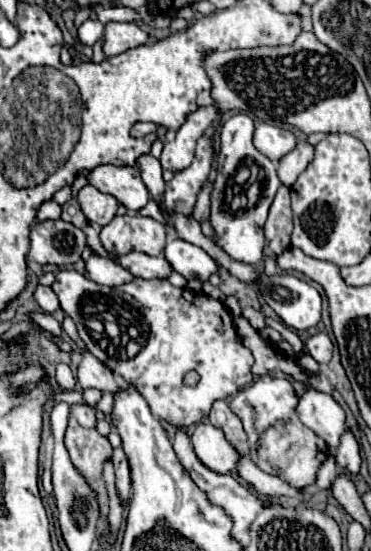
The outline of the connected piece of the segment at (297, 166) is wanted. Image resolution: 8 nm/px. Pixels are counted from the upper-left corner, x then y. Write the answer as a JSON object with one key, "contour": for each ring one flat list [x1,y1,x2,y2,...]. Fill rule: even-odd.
{"contour":[[299,143,291,153,287,153,277,167,277,175,283,185,293,185,297,177,307,169,307,165,313,159,313,145,311,143]]}

